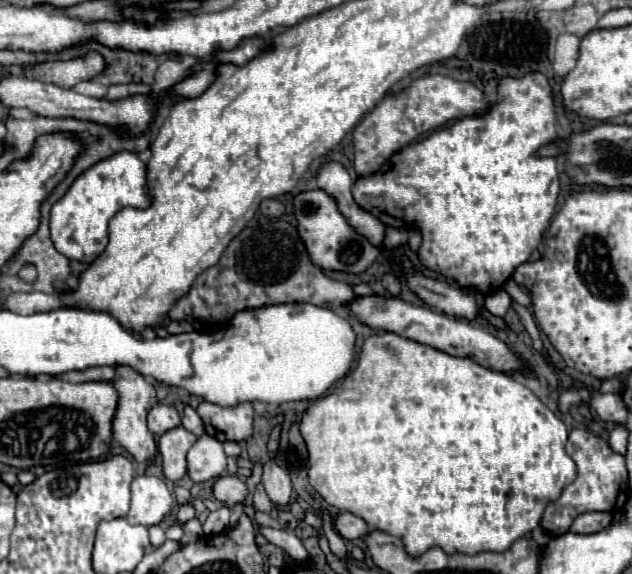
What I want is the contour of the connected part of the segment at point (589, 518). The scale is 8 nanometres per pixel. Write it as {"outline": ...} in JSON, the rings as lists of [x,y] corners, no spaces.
{"outline":[[[606,511],[582,513],[572,523],[570,531],[572,533],[596,533],[596,531],[602,531],[606,525],[610,525],[610,521],[612,521],[612,515],[606,513]]]}

